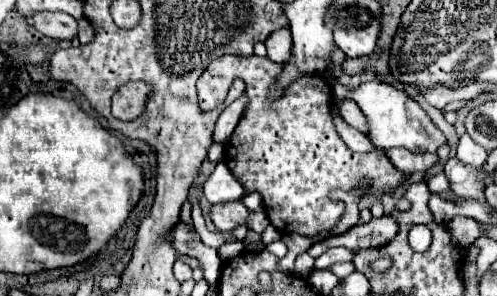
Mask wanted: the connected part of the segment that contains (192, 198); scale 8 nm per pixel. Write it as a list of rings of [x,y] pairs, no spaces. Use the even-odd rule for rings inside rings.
[[[193,182],[191,190],[189,190],[189,202],[191,202],[191,210],[193,210],[193,224],[195,224],[195,230],[197,234],[201,236],[201,242],[205,246],[211,246],[211,248],[217,248],[225,242],[225,236],[219,234],[219,232],[209,232],[205,228],[205,220],[203,220],[203,214],[201,214],[201,204],[197,200],[197,194],[199,194],[199,186],[197,182]]]

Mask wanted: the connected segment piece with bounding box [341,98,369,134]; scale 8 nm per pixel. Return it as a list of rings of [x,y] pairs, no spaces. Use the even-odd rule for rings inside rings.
[[[345,98],[343,100],[343,104],[341,104],[341,118],[349,124],[349,126],[353,126],[353,128],[357,128],[359,132],[363,132],[363,134],[367,134],[367,122],[365,122],[365,116],[361,116],[361,112],[359,112],[359,106],[351,100],[351,98]]]

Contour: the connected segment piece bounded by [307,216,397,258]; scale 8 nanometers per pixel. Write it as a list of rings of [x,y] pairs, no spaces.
[[[383,216],[383,218],[371,218],[367,224],[357,224],[353,228],[349,228],[345,234],[339,236],[331,236],[331,240],[313,244],[307,252],[313,258],[319,258],[327,248],[333,246],[345,246],[349,250],[359,250],[359,248],[381,248],[385,246],[393,236],[397,234],[397,222],[391,216]]]

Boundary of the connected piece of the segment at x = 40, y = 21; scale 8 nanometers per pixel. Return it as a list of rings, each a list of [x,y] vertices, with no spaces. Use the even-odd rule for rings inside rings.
[[[37,12],[29,16],[29,24],[43,36],[71,40],[77,36],[77,20],[65,12]]]

